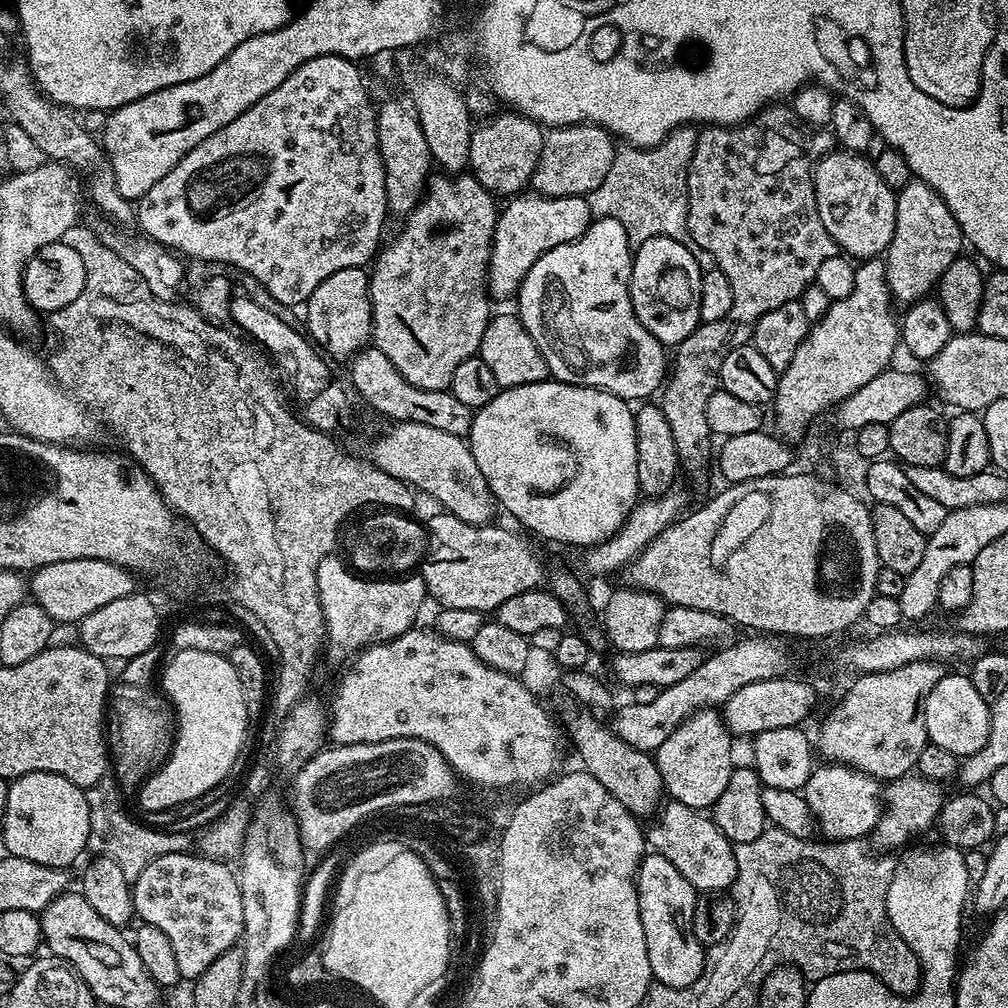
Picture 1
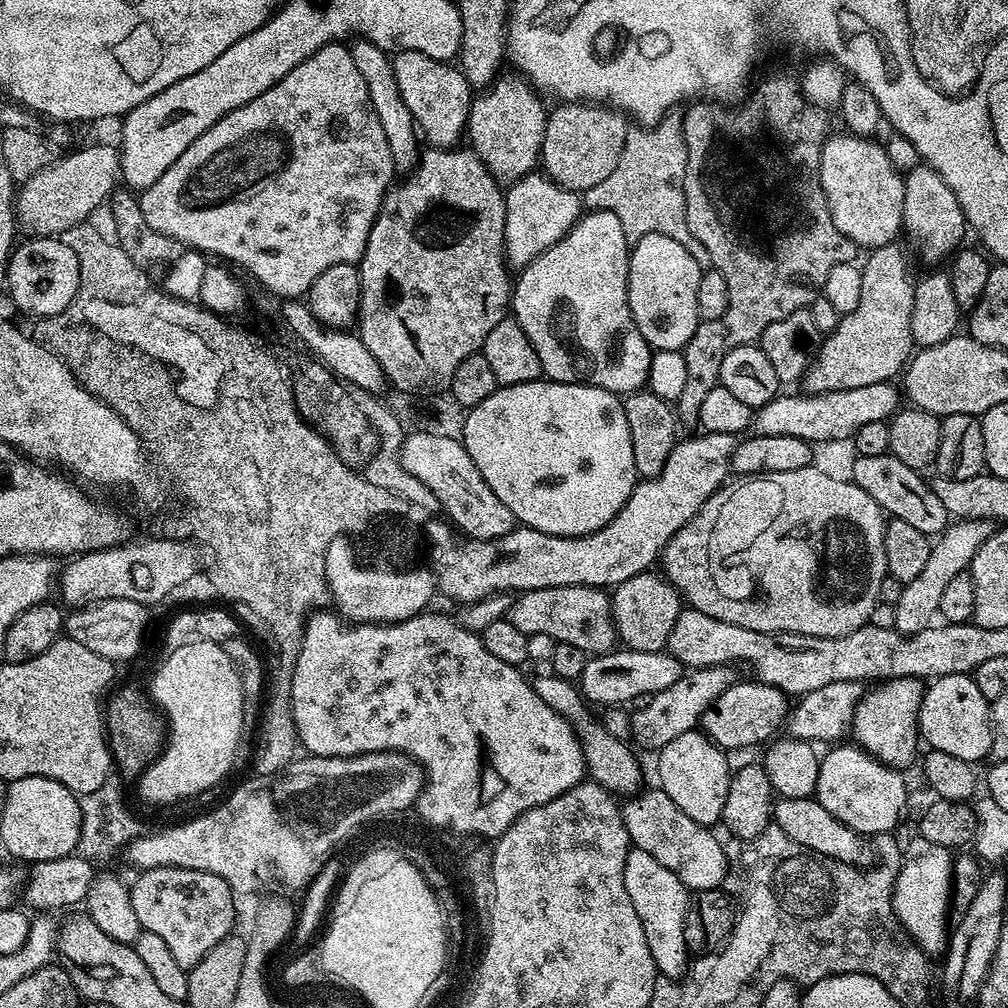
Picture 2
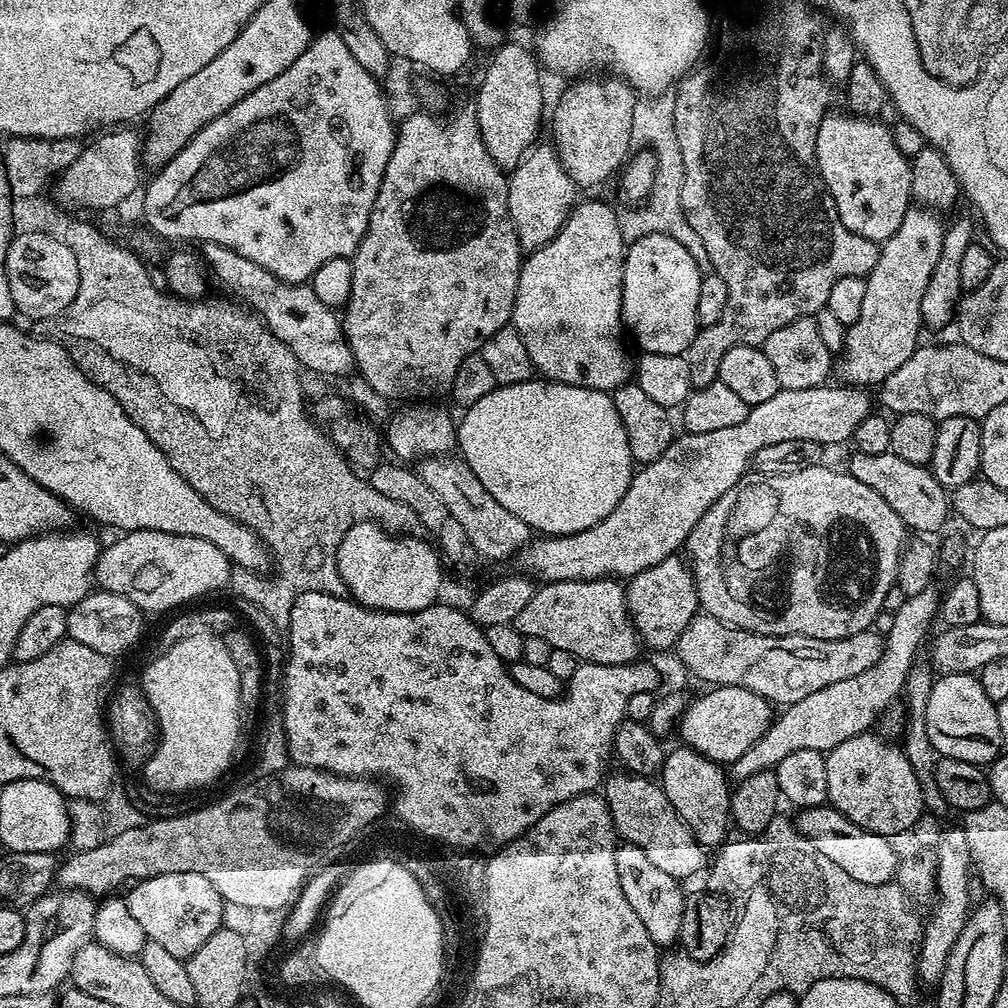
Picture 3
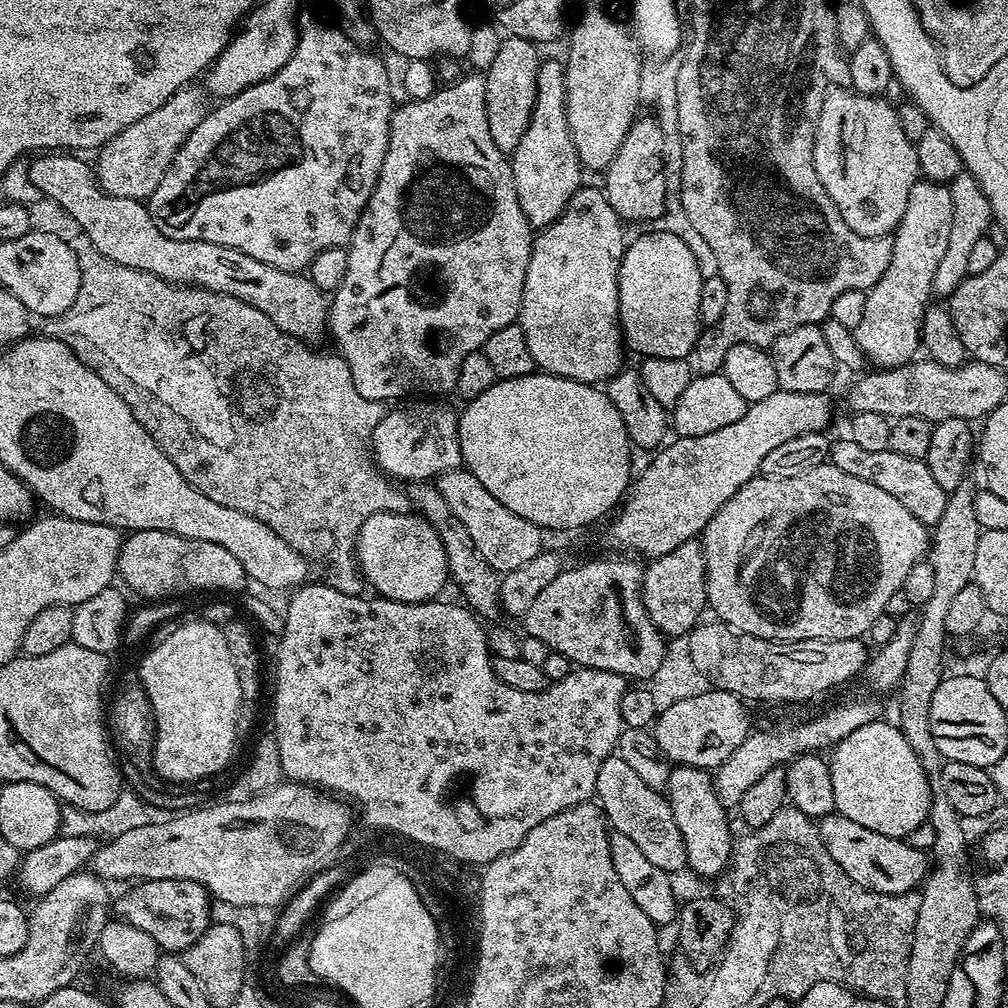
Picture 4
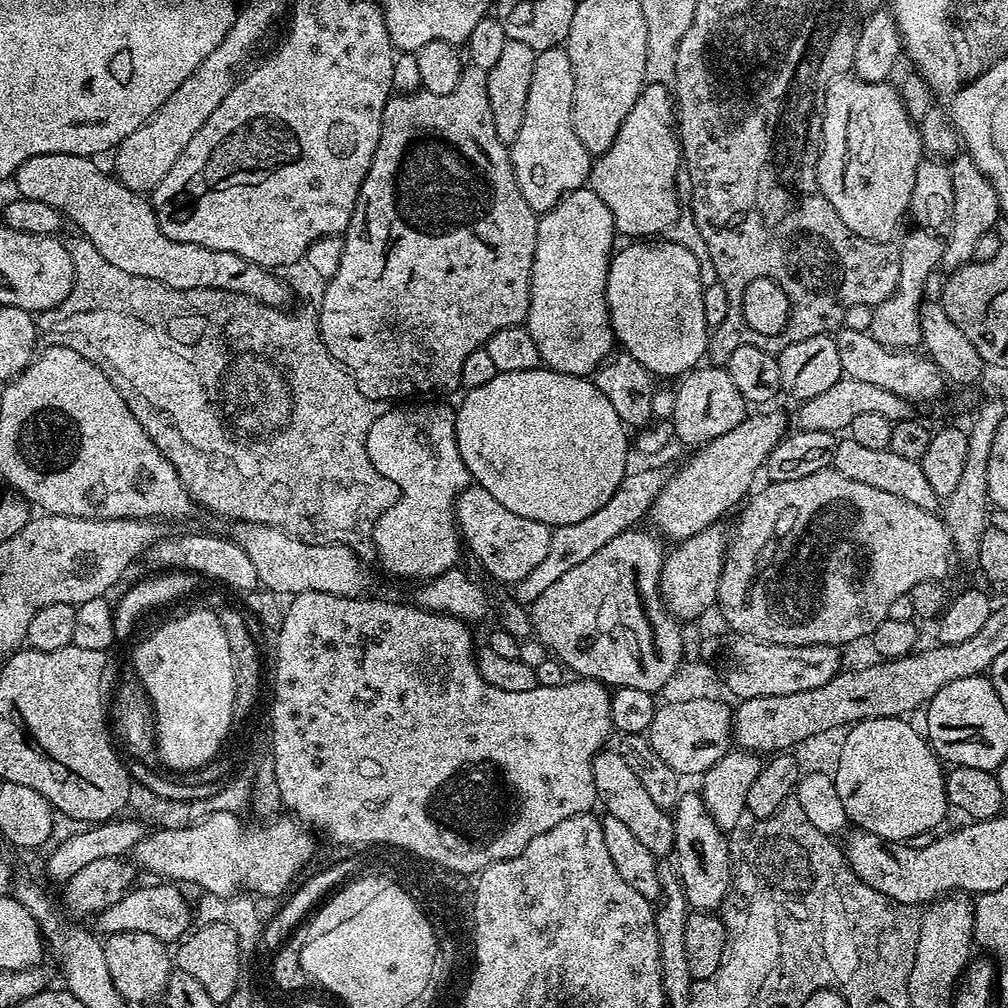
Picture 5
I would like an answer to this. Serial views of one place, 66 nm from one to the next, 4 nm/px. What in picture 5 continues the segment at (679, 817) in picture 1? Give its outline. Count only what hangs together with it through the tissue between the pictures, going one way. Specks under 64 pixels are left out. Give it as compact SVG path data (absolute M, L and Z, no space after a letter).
M602 750L592 760L592 769L594 770L594 786L596 787L596 799L602 805L604 803L604 812L607 815L618 818L658 858L664 858L669 855L674 846L674 826L672 825L672 816L669 809L658 806L646 794L642 782L634 775L634 770L626 766L626 758L618 750Z

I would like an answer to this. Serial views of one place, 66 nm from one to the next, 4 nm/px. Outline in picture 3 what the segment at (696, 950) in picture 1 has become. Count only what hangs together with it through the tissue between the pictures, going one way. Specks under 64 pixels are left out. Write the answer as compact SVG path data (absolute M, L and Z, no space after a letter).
M621 843L614 854L614 866L618 869L618 882L622 882L622 894L626 894L626 902L638 914L642 926L646 926L646 934L656 944L657 949L665 950L679 941L679 930L682 927L682 916L686 899L681 881L670 878L658 866L653 866L638 846Z

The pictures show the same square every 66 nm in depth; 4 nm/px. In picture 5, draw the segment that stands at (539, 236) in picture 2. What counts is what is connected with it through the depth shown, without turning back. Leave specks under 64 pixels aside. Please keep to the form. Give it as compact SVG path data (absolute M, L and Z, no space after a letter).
M567 47L547 48L537 52L534 74L530 77L530 95L526 98L526 114L522 117L518 138L514 138L510 145L512 169L518 178L518 190L522 190L522 198L526 198L526 206L530 206L537 214L543 214L555 208L566 194L589 183L594 156L586 150L586 146L582 146L582 142L578 140L578 134L574 134L573 106L574 66L570 66Z

